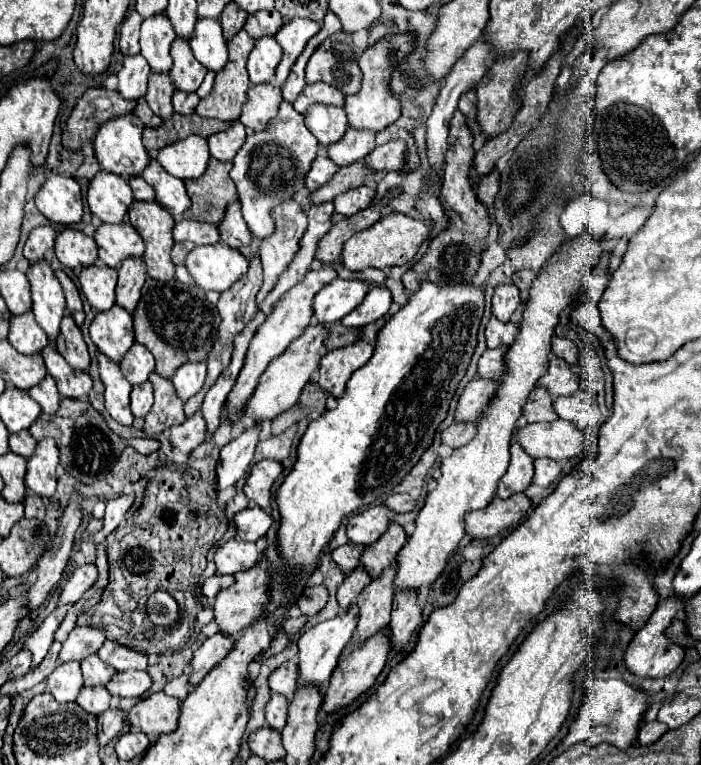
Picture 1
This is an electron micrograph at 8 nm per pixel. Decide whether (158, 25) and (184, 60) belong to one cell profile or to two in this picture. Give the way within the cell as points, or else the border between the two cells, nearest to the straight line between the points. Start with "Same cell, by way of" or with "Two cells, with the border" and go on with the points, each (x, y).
Two cells, with the border (169, 72), (173, 65), (173, 59), (170, 53), (172, 41), (174, 41), (174, 39), (176, 39), (177, 36)

